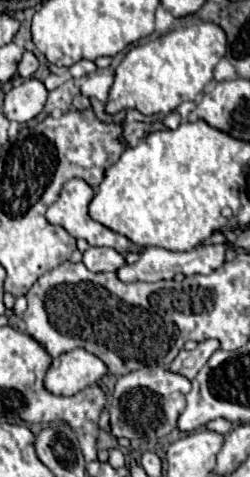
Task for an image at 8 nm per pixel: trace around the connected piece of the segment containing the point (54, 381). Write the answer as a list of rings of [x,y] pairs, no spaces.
[[[76,348],[52,360],[44,376],[44,388],[56,396],[74,396],[106,374],[106,364],[84,348]]]

